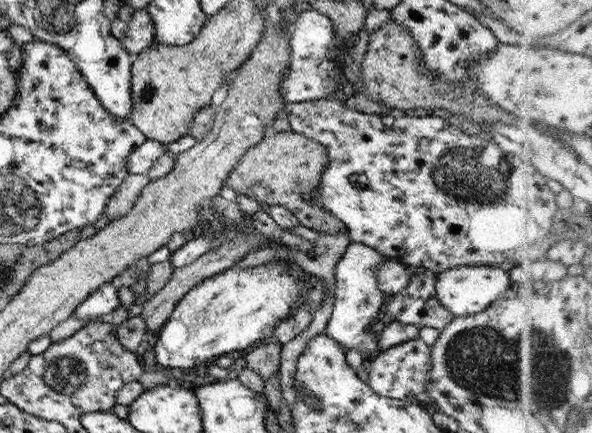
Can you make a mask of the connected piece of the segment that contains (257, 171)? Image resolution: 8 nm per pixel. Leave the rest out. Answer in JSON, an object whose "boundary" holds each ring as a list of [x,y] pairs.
{"boundary":[[[266,130],[261,139],[248,147],[243,155],[235,162],[230,169],[230,173],[226,175],[222,187],[231,189],[236,195],[248,195],[255,198],[259,203],[267,203],[271,205],[280,205],[288,209],[298,221],[298,225],[313,229],[318,232],[335,233],[340,231],[344,233],[344,228],[338,219],[329,215],[314,199],[316,189],[320,183],[320,175],[326,166],[326,154],[324,146],[304,135],[291,132],[274,132]]]}

